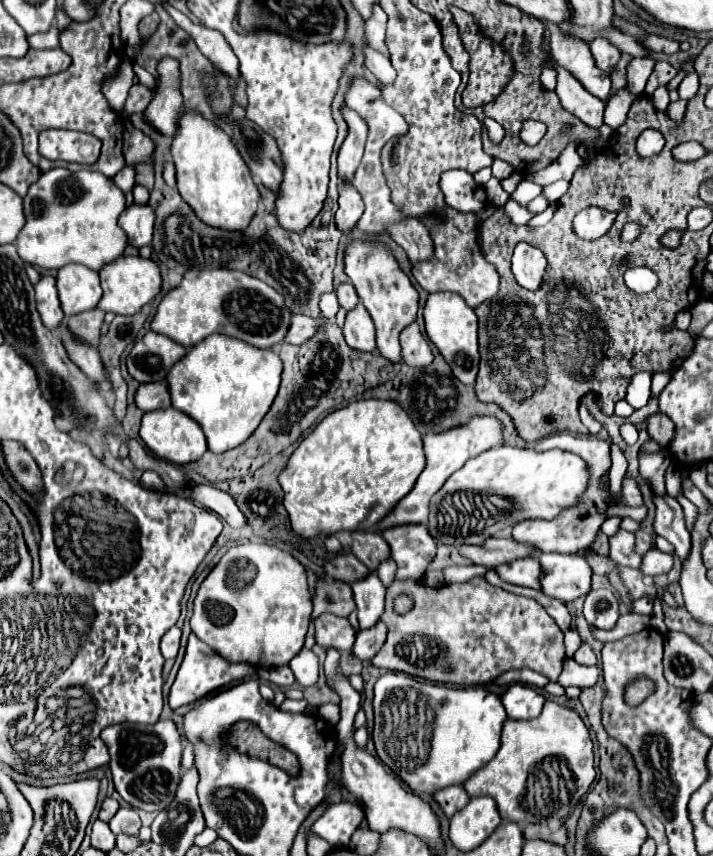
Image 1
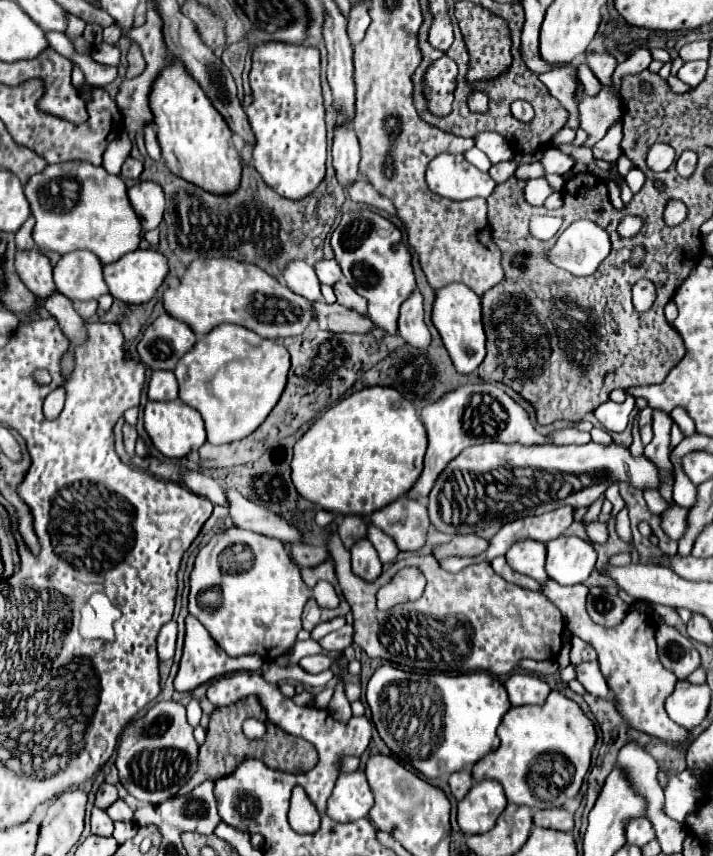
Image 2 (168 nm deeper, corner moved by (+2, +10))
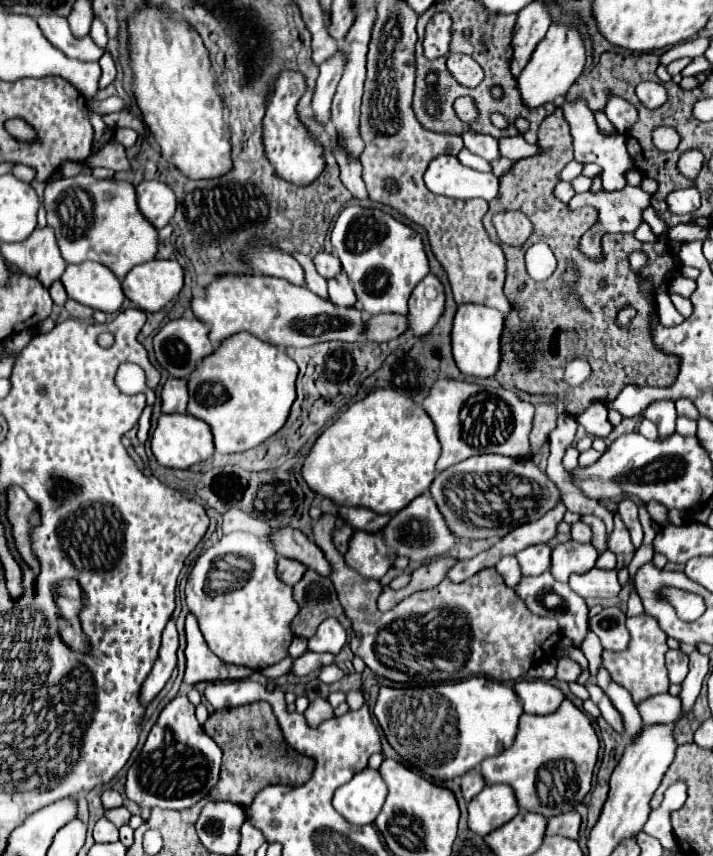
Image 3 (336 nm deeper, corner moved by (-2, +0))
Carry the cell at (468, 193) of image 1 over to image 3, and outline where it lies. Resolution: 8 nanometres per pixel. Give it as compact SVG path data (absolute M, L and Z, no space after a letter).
M441 154L429 162L425 184L433 194L449 198L485 198L493 200L499 192L499 180L491 172L477 172L463 166L457 156Z

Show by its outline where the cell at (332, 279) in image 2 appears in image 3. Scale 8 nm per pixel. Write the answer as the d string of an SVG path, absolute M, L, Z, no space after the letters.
M319 252L315 258L315 268L317 268L317 272L323 276L323 278L333 278L333 276L337 276L339 272L341 272L341 264L339 264L339 260L337 260L337 256L335 254L329 254L329 252Z

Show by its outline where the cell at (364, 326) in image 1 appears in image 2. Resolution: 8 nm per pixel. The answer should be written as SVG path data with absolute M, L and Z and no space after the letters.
M345 280L337 282L337 286L333 286L335 296L337 296L337 304L349 308L349 310L357 310L357 314L367 314L367 302L365 298L361 298Z

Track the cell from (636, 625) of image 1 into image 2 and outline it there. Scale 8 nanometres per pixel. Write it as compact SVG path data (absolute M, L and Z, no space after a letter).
M533 540L515 542L507 550L505 558L513 570L531 576L539 584L545 584L549 580L549 576L545 572L545 544L533 542Z

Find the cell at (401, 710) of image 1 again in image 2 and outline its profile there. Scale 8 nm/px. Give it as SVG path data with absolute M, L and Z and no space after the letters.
M385 664L375 670L367 684L367 704L373 712L375 728L387 748L407 766L421 772L425 778L439 778L443 774L471 768L485 754L497 750L497 726L503 714L511 708L507 690L489 672L471 672L459 676L445 674L403 674L403 670Z

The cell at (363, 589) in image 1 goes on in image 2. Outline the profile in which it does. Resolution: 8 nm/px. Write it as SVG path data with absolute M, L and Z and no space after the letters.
M359 540L351 548L351 568L353 568L353 574L357 574L359 578L365 578L365 582L375 582L381 576L383 564L371 542Z

